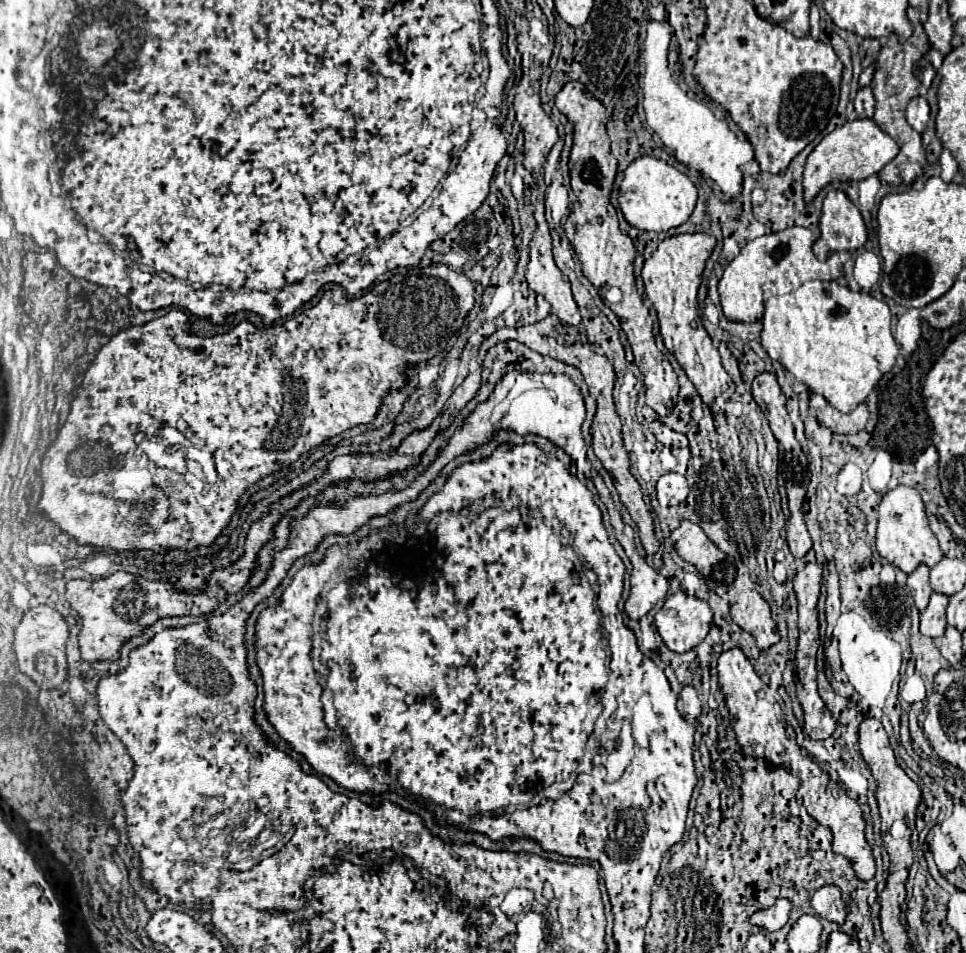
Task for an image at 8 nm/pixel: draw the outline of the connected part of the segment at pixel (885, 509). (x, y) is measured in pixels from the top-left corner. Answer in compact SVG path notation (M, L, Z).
M899 485L883 495L879 503L879 523L877 523L877 541L875 547L883 559L887 559L891 565L899 567L903 573L913 573L919 563L925 563L927 567L933 567L941 561L943 553L939 549L939 541L929 529L925 505L921 499L921 493L913 487Z

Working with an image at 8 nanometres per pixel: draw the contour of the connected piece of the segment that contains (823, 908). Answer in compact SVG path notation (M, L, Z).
M825 885L825 887L817 889L815 895L811 897L811 905L813 905L817 915L821 915L833 923L839 923L839 925L847 917L845 901L841 897L839 887L835 887L835 885Z

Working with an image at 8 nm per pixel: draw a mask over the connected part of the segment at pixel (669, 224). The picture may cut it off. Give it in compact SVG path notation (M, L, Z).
M639 157L623 173L619 205L627 223L637 229L669 231L673 227L679 227L691 217L695 201L697 201L697 189L689 181L689 177L661 159Z

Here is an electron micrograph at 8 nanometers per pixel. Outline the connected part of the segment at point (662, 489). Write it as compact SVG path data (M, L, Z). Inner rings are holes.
M667 473L657 481L657 499L661 507L677 507L689 495L687 479L679 473Z

